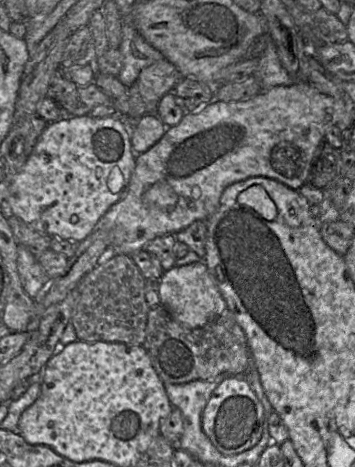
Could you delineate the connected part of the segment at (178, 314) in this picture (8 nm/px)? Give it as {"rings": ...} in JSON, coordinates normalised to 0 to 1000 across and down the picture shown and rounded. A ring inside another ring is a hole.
{"rings":[[[572,557],[510,572],[485,572],[448,597],[451,651],[485,683],[521,707],[561,702],[637,664],[634,649],[597,604]]]}

